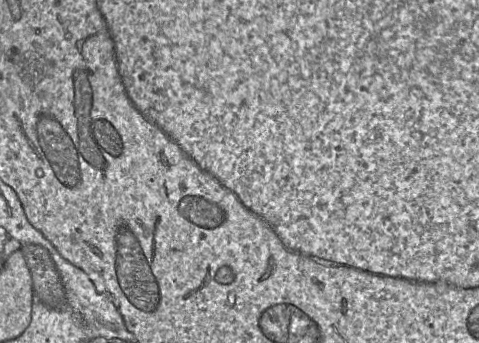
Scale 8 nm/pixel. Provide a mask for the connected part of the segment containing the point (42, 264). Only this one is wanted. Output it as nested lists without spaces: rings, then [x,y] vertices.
[[[35,244],[22,245],[21,252],[31,274],[33,294],[50,308],[65,309],[67,295],[49,252]]]

